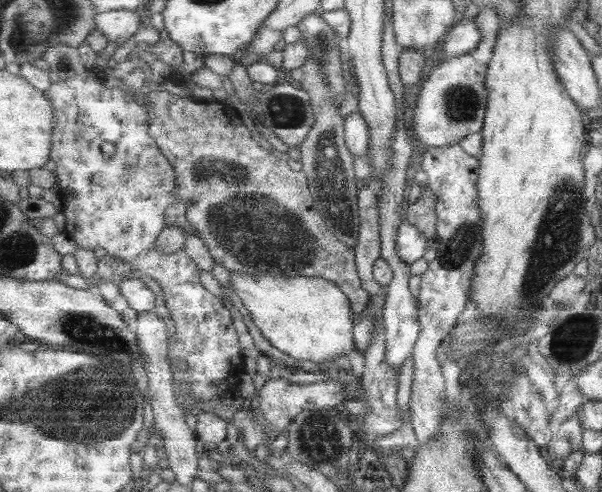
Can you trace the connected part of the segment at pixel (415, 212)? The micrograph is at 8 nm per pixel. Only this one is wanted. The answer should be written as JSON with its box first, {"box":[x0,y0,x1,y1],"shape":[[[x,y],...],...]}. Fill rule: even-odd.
{"box":[405,184,438,241],"shape":[[[423,184],[422,192],[415,204],[406,208],[405,222],[420,229],[428,240],[434,241],[438,228],[438,198],[430,189],[430,185]]]}

